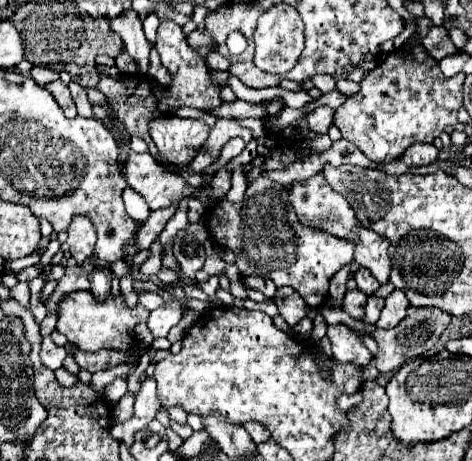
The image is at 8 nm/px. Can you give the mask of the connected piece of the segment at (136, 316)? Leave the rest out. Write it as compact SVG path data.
M75 291L63 299L61 315L57 321L57 331L63 333L69 343L73 343L81 351L99 351L99 349L115 349L129 351L135 345L135 327L141 321L147 321L149 309L143 305L127 307L117 301L117 297L109 297L107 301L97 301L91 291Z

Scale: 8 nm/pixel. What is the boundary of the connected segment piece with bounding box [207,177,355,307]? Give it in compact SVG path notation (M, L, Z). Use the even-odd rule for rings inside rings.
M257 177L245 193L243 203L219 201L207 219L217 245L237 255L241 275L259 275L271 279L277 287L297 289L309 307L321 307L329 291L331 277L353 261L355 245L323 231L303 227L287 203L287 189L267 177Z

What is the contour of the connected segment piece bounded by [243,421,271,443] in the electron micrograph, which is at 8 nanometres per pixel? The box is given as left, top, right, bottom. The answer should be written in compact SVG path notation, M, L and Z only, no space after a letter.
M249 421L249 423L245 423L243 427L247 429L247 433L251 435L251 439L253 439L255 443L261 443L261 441L265 441L267 437L271 437L269 431L267 431L267 427L263 427L263 425L257 423L257 421Z

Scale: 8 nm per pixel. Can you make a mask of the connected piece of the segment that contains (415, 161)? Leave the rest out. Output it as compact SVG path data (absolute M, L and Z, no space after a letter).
M415 143L415 147L409 147L403 153L403 161L409 167L421 167L421 165L431 165L437 159L439 151L435 145L427 145L427 143Z

